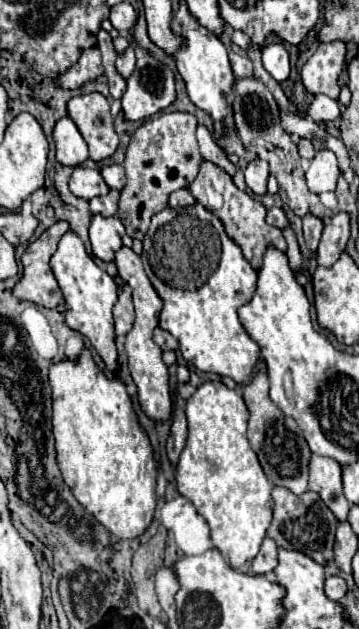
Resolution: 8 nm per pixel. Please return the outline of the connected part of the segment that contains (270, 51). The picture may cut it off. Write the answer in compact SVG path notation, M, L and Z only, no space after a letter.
M267 45L261 49L263 51L263 65L267 69L267 73L277 81L285 81L289 77L289 55L285 51L283 45Z

